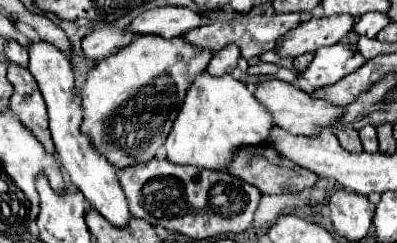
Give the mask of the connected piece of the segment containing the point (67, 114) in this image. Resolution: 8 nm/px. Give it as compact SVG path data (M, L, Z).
M34 41L30 45L30 73L34 75L42 97L46 101L48 113L50 113L50 133L52 141L56 145L56 151L60 155L62 169L66 171L70 183L78 187L84 197L90 201L90 205L100 211L112 225L126 225L130 219L128 211L128 201L124 191L120 189L118 177L116 177L116 167L110 165L110 161L104 159L102 153L96 153L96 147L88 141L86 133L80 133L80 121L82 121L82 109L80 109L80 99L76 95L74 87L74 69L70 59L58 51L54 45L46 41Z

